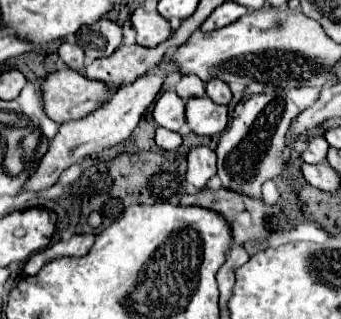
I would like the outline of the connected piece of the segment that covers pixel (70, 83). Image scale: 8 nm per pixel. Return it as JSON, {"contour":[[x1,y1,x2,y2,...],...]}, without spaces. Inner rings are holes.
{"contour":[[61,69,45,77,41,85,41,93,43,93,43,111,47,113,47,117,57,123,67,123,67,121,81,119,91,111,99,109,103,103,107,103,107,99,111,99,113,91,105,83,89,81,73,69]]}

